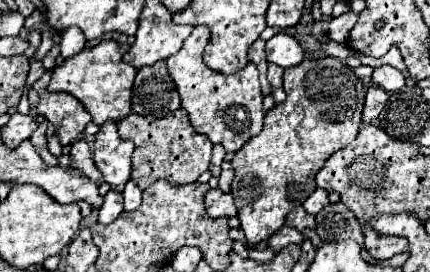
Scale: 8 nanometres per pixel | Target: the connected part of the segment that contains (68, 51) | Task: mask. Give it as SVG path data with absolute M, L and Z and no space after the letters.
M70 27L66 31L62 31L62 41L60 41L60 55L64 59L74 57L76 53L80 53L86 47L86 39L84 35L78 31L78 27Z

